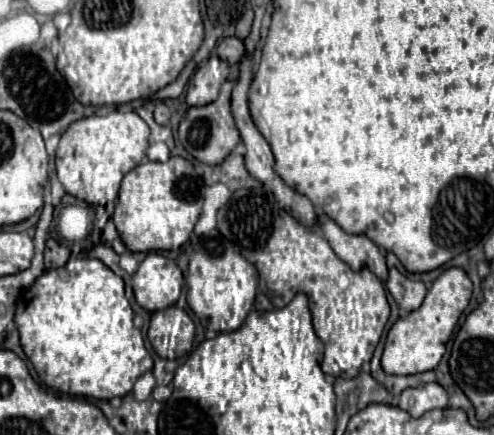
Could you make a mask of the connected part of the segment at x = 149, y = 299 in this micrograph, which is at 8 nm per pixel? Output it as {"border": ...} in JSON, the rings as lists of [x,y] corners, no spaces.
{"border":[[[149,252],[132,276],[134,298],[148,312],[174,306],[182,284],[183,274],[176,262],[160,252]]]}

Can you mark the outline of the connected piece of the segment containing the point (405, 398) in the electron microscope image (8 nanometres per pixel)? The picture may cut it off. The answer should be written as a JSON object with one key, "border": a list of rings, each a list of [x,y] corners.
{"border":[[[436,382],[416,386],[416,388],[406,388],[400,394],[400,402],[398,402],[398,406],[402,410],[410,412],[410,416],[414,416],[414,418],[420,418],[428,410],[446,408],[446,404],[448,404],[448,394]]]}

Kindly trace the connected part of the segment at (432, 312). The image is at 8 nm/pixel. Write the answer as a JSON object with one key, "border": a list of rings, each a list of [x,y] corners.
{"border":[[[448,268],[444,270],[428,290],[422,306],[410,312],[404,318],[398,318],[392,328],[388,330],[384,354],[382,354],[382,368],[386,374],[418,374],[438,366],[440,358],[446,352],[446,342],[452,336],[460,314],[468,306],[472,296],[472,282],[462,268]]]}

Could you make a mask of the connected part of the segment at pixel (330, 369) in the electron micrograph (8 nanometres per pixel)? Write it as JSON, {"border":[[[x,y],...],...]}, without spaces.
{"border":[[[242,188],[232,194],[232,198],[222,206],[216,214],[218,230],[226,240],[230,240],[238,252],[250,260],[250,264],[256,266],[260,274],[260,290],[270,298],[270,302],[276,308],[284,308],[286,302],[292,300],[294,294],[304,292],[310,300],[310,312],[314,318],[314,328],[318,338],[324,342],[324,360],[321,361],[321,369],[324,374],[342,376],[342,378],[354,378],[358,376],[364,362],[370,362],[374,348],[382,336],[382,330],[390,316],[390,306],[386,300],[386,292],[382,282],[372,274],[366,266],[358,272],[354,272],[346,262],[340,260],[338,268],[338,256],[330,248],[328,240],[316,230],[316,228],[302,228],[302,222],[294,220],[286,210],[282,210],[274,198],[272,192],[264,188]]]}

